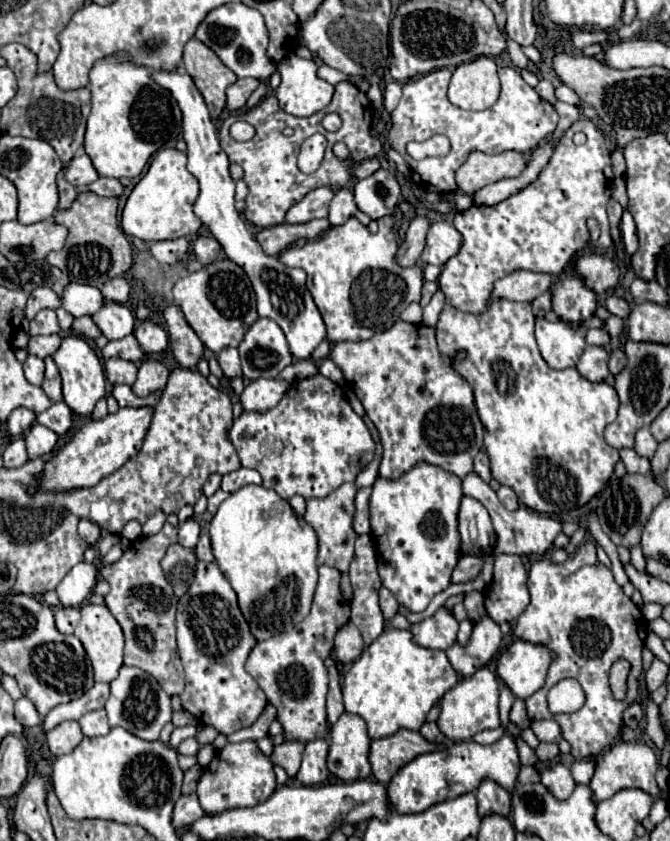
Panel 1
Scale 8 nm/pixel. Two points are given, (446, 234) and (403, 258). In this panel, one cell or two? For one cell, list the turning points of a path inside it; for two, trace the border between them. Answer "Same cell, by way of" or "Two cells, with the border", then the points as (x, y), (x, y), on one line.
Two cells, with the border (421, 263), (420, 257), (425, 247), (426, 235), (428, 234), (431, 223)

